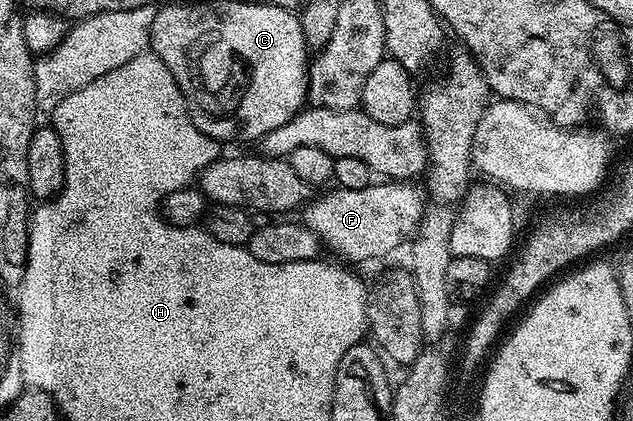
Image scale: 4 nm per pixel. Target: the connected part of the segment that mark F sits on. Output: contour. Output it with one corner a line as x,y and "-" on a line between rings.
374,182
366,190
346,190
336,186
331,190
324,190
320,197
309,199
302,209
302,222
320,240
325,249
337,252
339,259
353,260
360,264
363,260
380,260
388,256
400,243
415,236
420,221
424,219
426,211
425,193
415,188
412,182

